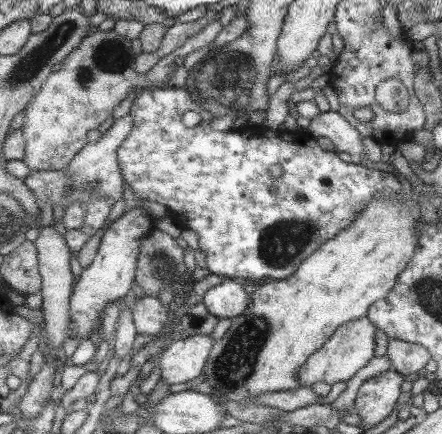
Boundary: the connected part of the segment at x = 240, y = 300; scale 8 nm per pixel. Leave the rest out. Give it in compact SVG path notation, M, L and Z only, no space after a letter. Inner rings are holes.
M230 279L207 290L202 303L217 320L237 318L251 305L243 287Z

